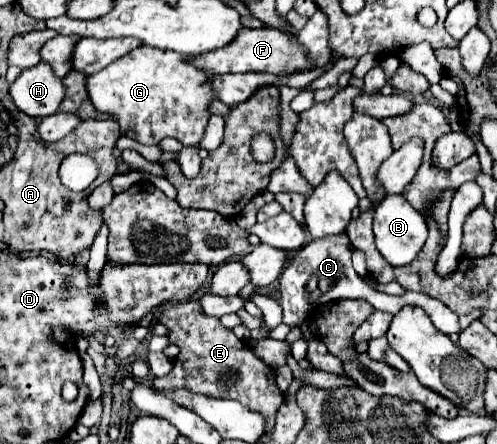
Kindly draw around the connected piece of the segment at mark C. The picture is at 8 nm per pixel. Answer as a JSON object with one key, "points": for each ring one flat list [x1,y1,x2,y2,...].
{"points":[[346,234,330,236,330,238,322,238,322,240,310,240,300,252,296,250,296,254,290,258,288,266,284,268,284,272,280,274,280,280,278,280,280,304,284,306,284,324,300,326,306,320,306,316,314,314,316,310,320,310,320,306,326,306,332,300,360,298,360,300,370,302,376,310,388,312,392,316,396,316,404,306,420,306,426,310,432,324,440,332,444,332,448,336,462,332,456,314,450,312,450,308,446,308,440,300,434,300,426,294,418,294,418,292,404,292,402,296,388,296,388,294,382,294,382,292,376,292,374,288,370,288,354,272,350,256,352,256,352,244]]}

